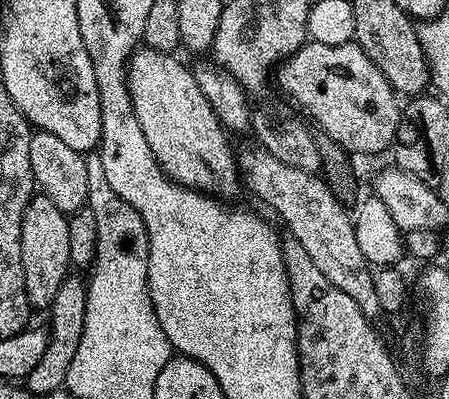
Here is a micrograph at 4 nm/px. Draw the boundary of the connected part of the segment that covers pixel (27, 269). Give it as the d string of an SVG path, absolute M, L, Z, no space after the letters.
M41 193L35 194L30 204L24 209L20 225L20 261L24 265L24 289L28 293L31 308L48 309L60 293L60 285L71 274L72 264L68 253L67 212L56 209L52 201Z

